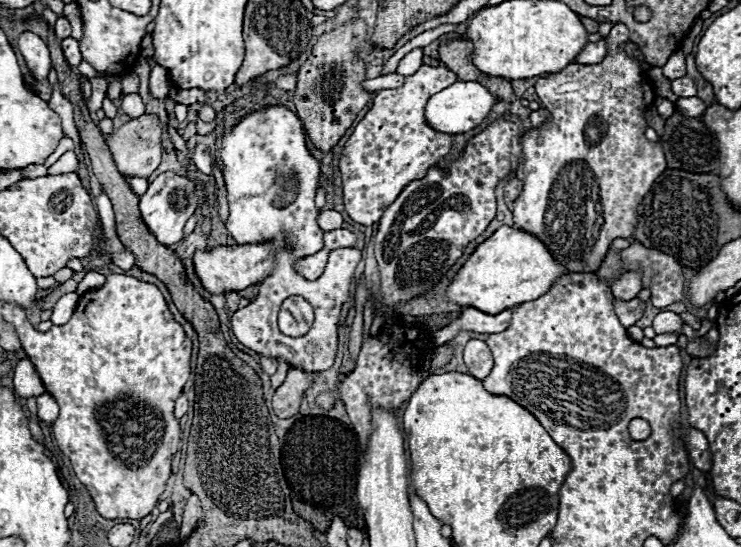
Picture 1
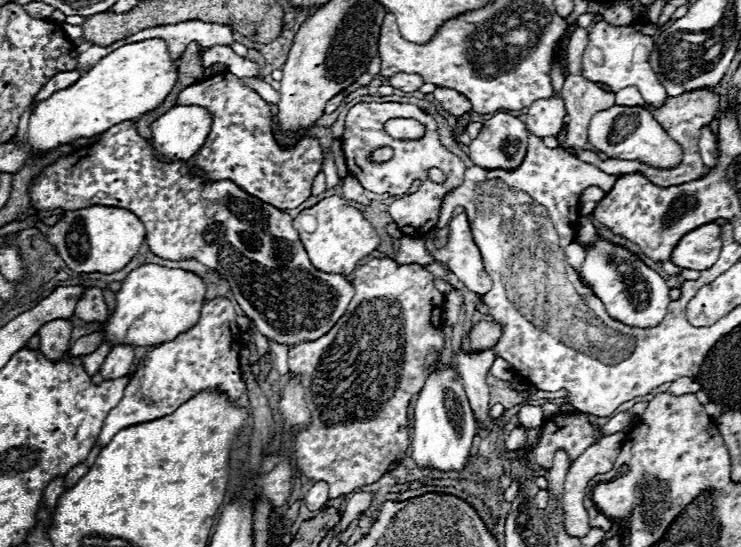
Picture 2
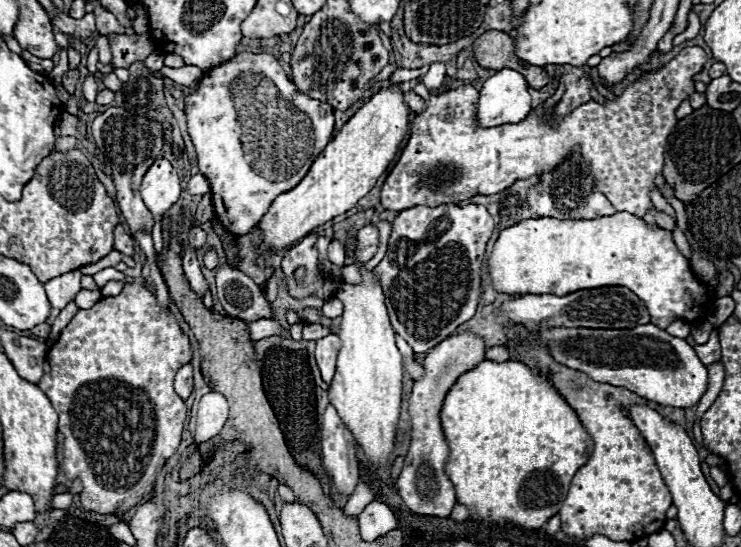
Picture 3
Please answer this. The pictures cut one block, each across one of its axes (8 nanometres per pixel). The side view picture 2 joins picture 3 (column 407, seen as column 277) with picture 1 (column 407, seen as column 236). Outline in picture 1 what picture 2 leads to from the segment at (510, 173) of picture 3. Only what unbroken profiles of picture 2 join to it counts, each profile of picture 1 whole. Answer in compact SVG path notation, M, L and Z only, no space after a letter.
M420 66L420 70L406 78L402 88L380 90L374 96L372 108L358 122L340 158L340 172L344 182L344 204L350 218L362 226L376 224L388 204L412 180L420 180L426 172L446 160L452 148L454 134L434 130L424 116L426 98L454 84L458 76L444 66Z

